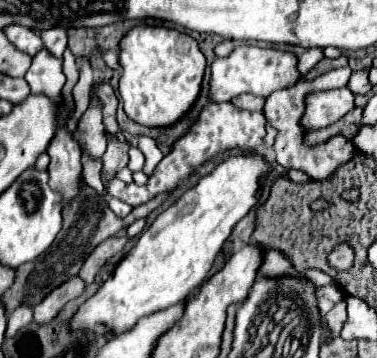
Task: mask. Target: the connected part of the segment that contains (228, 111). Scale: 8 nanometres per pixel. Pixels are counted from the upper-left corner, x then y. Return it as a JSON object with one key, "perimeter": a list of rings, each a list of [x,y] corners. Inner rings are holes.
{"perimeter":[[[211,103],[201,111],[201,115],[199,115],[197,123],[191,127],[191,131],[173,145],[173,151],[167,157],[163,157],[163,153],[159,151],[159,147],[155,145],[155,141],[151,137],[139,137],[137,147],[145,155],[143,173],[151,175],[153,169],[155,169],[155,173],[149,177],[149,181],[145,185],[135,185],[135,183],[127,185],[123,181],[113,179],[107,185],[107,193],[110,197],[121,199],[121,201],[125,201],[127,205],[133,205],[133,207],[143,205],[159,193],[173,191],[179,185],[181,179],[189,177],[199,165],[203,165],[203,161],[215,157],[221,149],[241,147],[245,151],[255,151],[263,143],[263,137],[265,137],[265,115],[263,113],[243,111],[243,109],[237,109],[233,103]]]}

